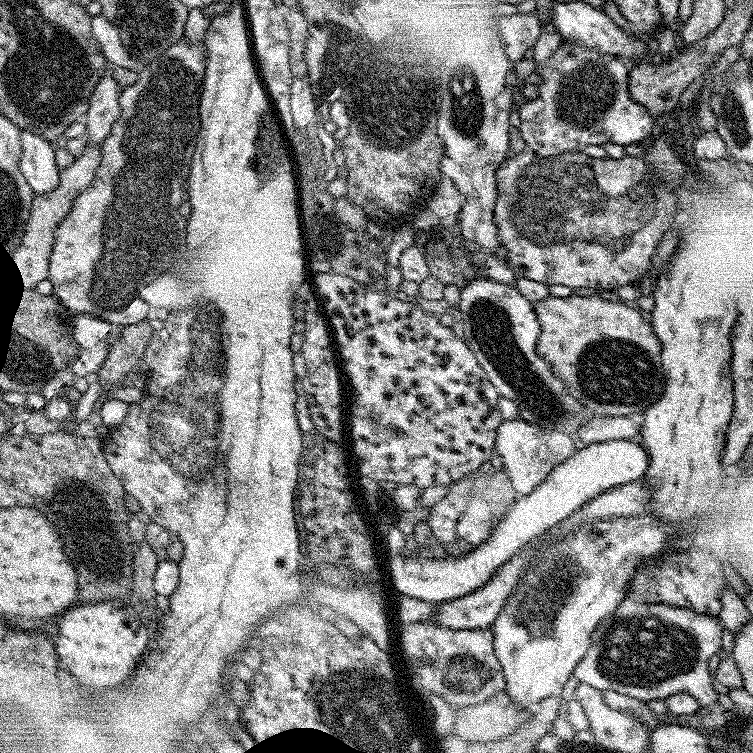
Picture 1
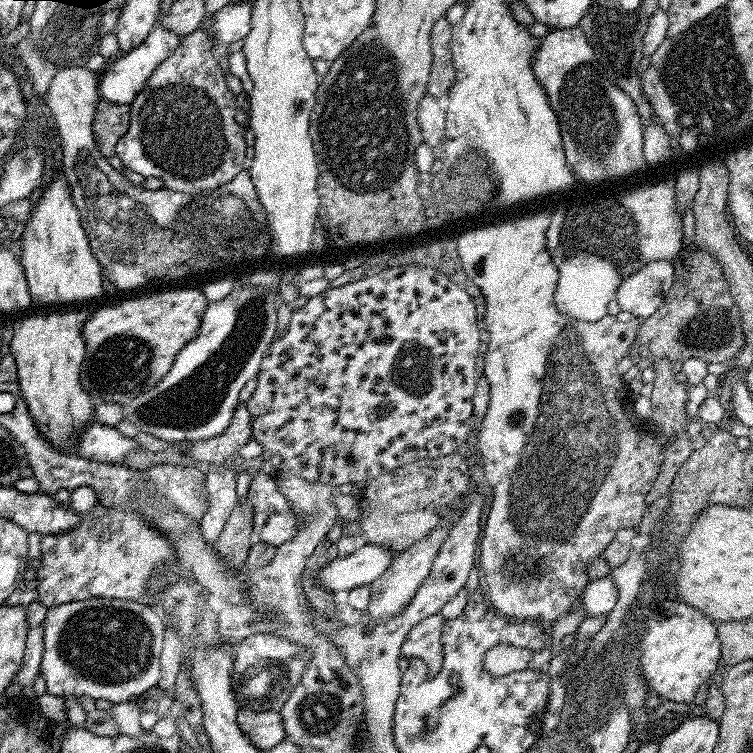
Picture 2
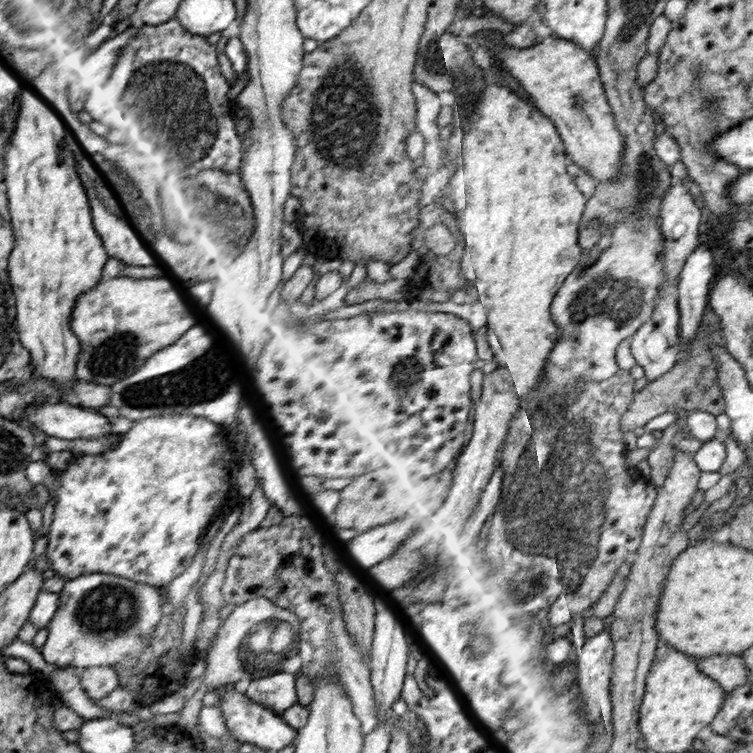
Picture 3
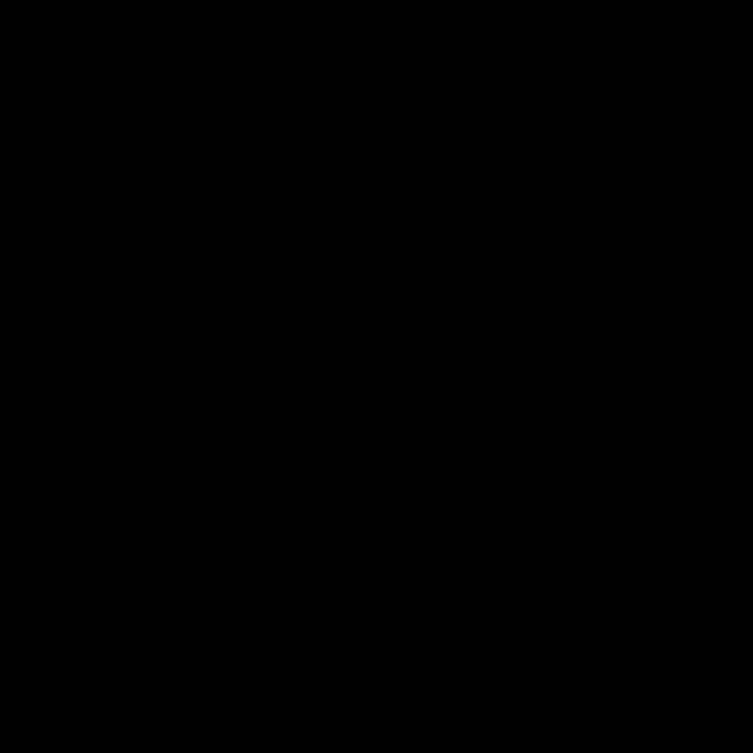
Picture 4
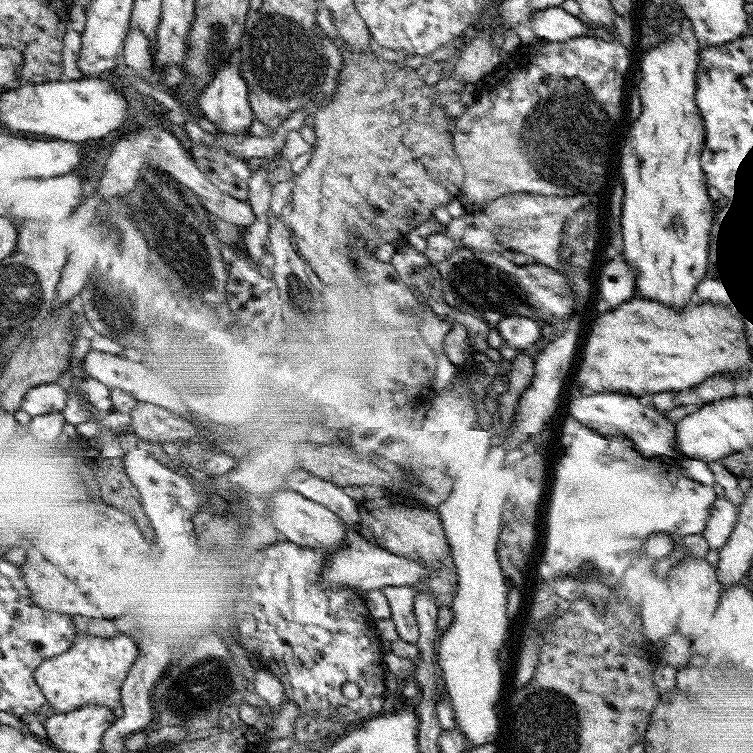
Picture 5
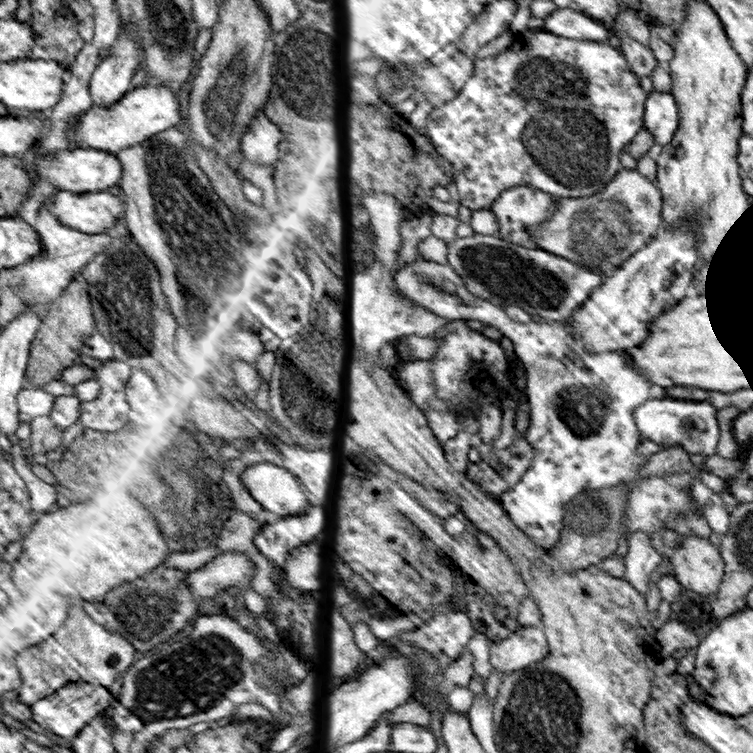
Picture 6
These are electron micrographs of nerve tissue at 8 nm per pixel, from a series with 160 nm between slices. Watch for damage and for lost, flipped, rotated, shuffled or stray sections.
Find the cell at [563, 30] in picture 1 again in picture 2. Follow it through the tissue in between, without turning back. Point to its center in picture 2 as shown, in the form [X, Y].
[122, 80]

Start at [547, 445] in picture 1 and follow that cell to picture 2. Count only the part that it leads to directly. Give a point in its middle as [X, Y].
[221, 483]

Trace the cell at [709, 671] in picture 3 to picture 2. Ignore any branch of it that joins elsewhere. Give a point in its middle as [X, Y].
[739, 641]

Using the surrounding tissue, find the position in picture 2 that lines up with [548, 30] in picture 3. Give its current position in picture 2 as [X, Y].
[548, 17]

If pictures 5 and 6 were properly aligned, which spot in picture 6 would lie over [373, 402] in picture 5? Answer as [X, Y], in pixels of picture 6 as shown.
[370, 393]

